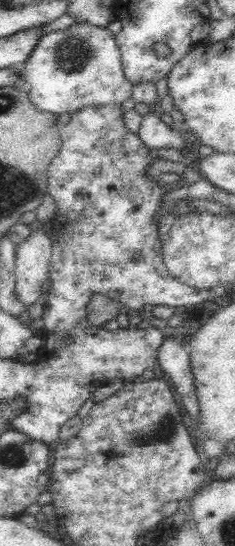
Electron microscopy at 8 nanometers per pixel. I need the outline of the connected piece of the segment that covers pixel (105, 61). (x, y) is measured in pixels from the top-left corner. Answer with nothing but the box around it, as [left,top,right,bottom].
[18,23,132,119]

